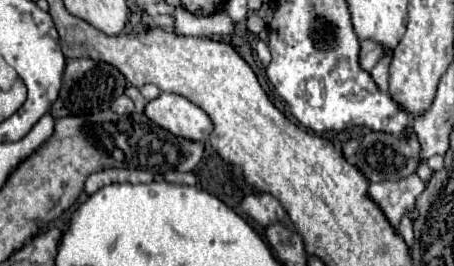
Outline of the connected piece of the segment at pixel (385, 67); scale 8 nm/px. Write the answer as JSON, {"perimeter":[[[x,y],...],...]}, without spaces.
{"perimeter":[[[391,53],[389,57],[381,57],[379,63],[371,69],[371,79],[375,81],[375,85],[379,87],[379,91],[387,93],[387,79],[389,79],[389,61],[391,61]]]}

